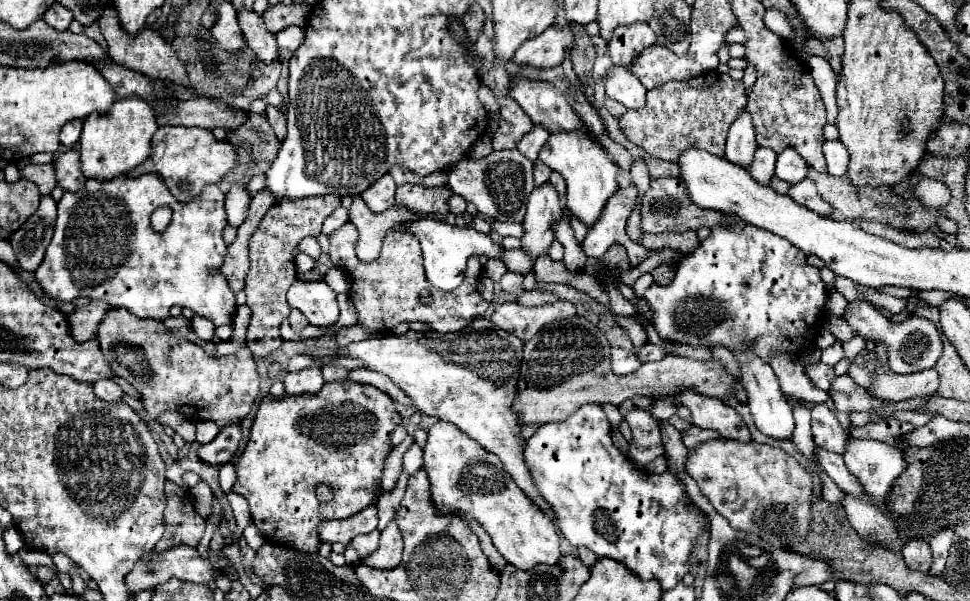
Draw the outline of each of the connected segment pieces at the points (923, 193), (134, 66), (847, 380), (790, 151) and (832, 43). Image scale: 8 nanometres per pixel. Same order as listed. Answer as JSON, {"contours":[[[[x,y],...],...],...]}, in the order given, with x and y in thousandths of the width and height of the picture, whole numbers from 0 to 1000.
{"contours":[[[[951,296],[946,303],[942,323],[957,346],[971,346],[979,336],[979,316],[971,303],[959,300],[959,296]]],[[[109,13],[105,20],[105,30],[101,33],[103,53],[111,67],[111,93],[113,93],[113,100],[118,100],[120,106],[124,106],[128,113],[134,113],[138,120],[146,120],[148,126],[155,126],[159,133],[169,133],[169,136],[177,136],[177,140],[196,143],[194,120],[192,120],[190,106],[186,103],[184,90],[177,83],[177,77],[171,67],[167,67],[167,60],[161,50],[148,47],[146,53],[142,53],[140,60],[136,60],[136,57],[128,53],[122,43],[122,30],[118,23],[120,23],[118,13]]],[[[874,622],[872,626],[864,626],[858,632],[858,642],[854,649],[860,676],[864,686],[895,686],[895,682],[907,682],[918,669],[909,669],[909,666],[901,666],[897,662],[895,649],[885,642]]],[[[810,246],[806,256],[802,256],[800,266],[800,293],[812,306],[821,306],[829,300],[833,290],[833,273],[819,253],[819,246]]],[[[862,60],[860,67],[854,67],[854,70],[845,70],[845,67],[833,63],[831,73],[837,80],[837,90],[839,90],[839,93],[847,93],[847,97],[858,110],[860,123],[866,123],[870,90],[869,60]]]]}

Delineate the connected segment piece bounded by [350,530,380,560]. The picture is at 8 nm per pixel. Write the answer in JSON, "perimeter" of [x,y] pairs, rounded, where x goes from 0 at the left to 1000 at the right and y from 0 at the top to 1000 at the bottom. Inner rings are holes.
{"perimeter":[[[386,882],[381,889],[373,889],[373,892],[367,892],[361,905],[365,908],[365,915],[369,918],[371,932],[375,932],[377,925],[381,925],[388,912],[390,912],[390,895],[392,895],[392,885]]]}

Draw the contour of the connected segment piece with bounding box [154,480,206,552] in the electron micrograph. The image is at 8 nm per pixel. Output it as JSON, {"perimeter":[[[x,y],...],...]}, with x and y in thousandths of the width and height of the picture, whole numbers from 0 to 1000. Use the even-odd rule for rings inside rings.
{"perimeter":[[[175,799],[171,802],[169,865],[171,885],[161,905],[161,918],[169,918],[171,912],[179,912],[187,905],[202,910],[208,899],[208,885],[212,879],[210,862],[202,852],[196,825]]]}

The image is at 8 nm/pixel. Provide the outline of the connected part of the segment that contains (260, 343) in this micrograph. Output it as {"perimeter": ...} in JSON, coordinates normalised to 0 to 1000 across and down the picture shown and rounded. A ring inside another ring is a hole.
{"perimeter":[[[324,326],[309,333],[291,333],[291,339],[282,339],[264,386],[258,396],[258,453],[254,456],[254,506],[258,509],[259,532],[254,554],[255,577],[263,596],[275,594],[287,581],[282,566],[291,566],[289,539],[299,522],[299,509],[295,502],[295,486],[299,473],[305,466],[305,439],[303,416],[315,393],[330,393],[332,369],[351,343],[348,326]]]}

